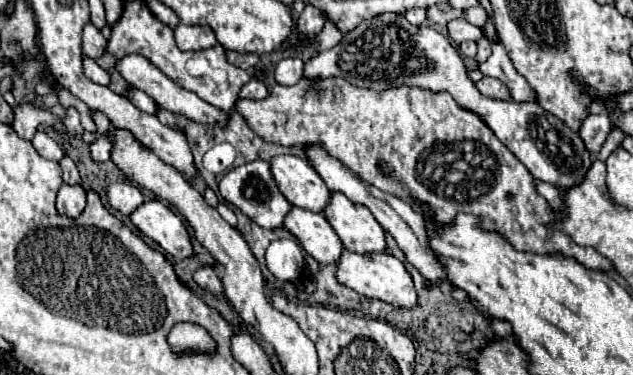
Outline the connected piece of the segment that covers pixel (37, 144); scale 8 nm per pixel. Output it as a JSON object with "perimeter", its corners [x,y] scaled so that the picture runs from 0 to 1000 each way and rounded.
{"perimeter":[[[60,352],[60,357],[51,368],[51,384],[54,384],[54,395],[60,400],[60,411],[70,416],[70,421],[79,421],[79,427],[88,427],[88,432],[95,432],[95,427],[101,421],[98,395],[95,395],[82,368],[76,368],[70,352]]]}

